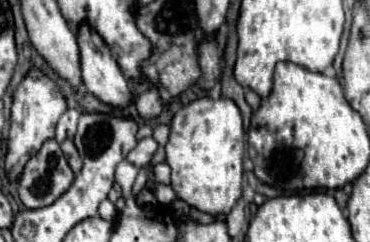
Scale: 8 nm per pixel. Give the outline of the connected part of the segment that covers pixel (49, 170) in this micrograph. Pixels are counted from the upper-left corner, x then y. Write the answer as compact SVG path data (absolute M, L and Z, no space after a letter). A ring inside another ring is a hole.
M48 139L38 153L30 157L20 179L18 193L26 209L52 205L74 181L74 173L56 139Z

